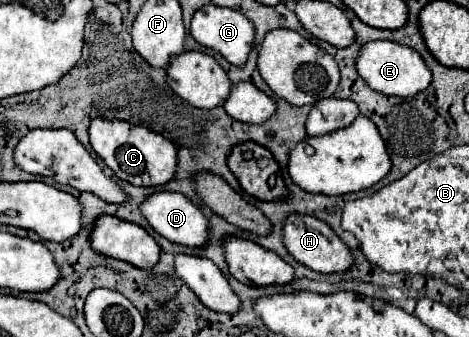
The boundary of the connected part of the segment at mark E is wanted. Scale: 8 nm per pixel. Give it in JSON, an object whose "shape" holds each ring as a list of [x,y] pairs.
{"shape":[[[369,41],[369,43],[365,43],[357,53],[355,69],[357,69],[359,77],[371,89],[375,89],[377,93],[383,93],[383,95],[409,97],[409,95],[415,95],[415,93],[427,89],[431,83],[431,71],[425,65],[425,61],[421,59],[421,55],[417,51],[413,51],[411,47],[399,45],[395,41]]]}

